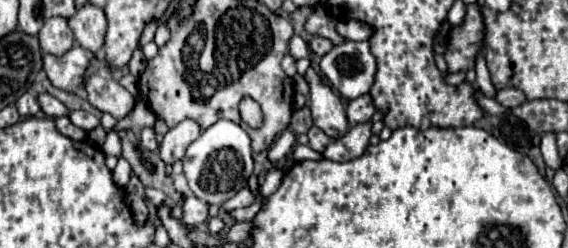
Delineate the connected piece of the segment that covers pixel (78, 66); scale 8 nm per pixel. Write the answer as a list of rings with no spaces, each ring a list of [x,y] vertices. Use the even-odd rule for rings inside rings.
[[[74,46],[70,48],[70,52],[62,54],[62,56],[52,56],[52,54],[44,54],[42,62],[44,62],[44,72],[48,74],[48,80],[62,90],[74,90],[78,86],[82,86],[82,74],[90,62],[94,54],[84,50],[82,46]]]

